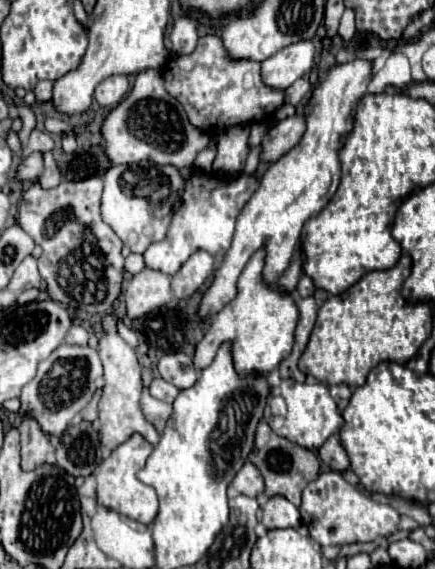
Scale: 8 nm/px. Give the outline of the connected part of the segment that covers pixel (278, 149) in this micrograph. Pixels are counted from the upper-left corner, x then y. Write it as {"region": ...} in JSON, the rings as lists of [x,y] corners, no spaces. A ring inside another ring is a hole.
{"region":[[[295,114],[279,120],[261,140],[261,162],[277,162],[287,150],[291,150],[305,132],[305,116]]]}

